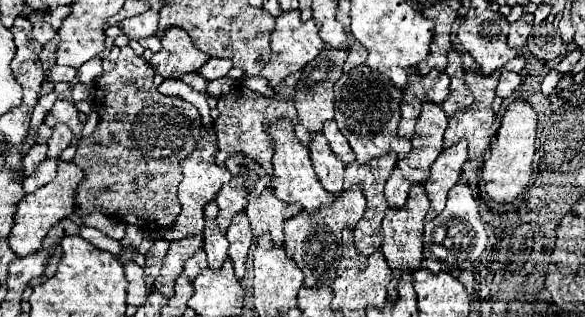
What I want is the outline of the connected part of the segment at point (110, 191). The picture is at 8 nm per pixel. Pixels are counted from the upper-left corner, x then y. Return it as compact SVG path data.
M124 47L114 69L100 77L94 105L100 115L98 127L88 139L78 143L74 155L74 163L86 173L86 179L78 187L76 207L84 213L100 211L146 231L168 227L180 215L180 203L176 195L182 181L180 159L194 151L198 133L202 131L198 109L180 97L166 97L158 93L156 85L152 83L152 67L144 61L144 57L136 57L130 47Z

